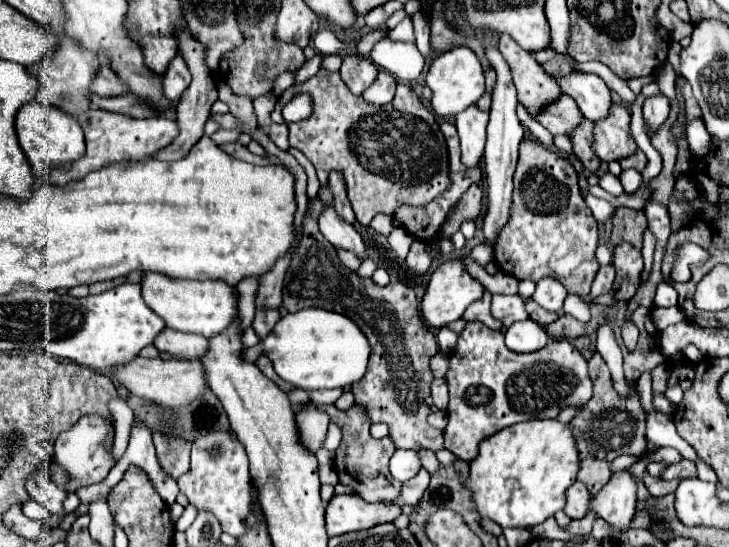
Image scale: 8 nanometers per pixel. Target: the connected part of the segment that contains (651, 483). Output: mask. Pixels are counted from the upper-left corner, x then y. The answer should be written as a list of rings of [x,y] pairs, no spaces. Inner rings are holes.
[[[647,471],[643,473],[643,483],[645,487],[649,489],[649,493],[655,497],[655,495],[667,495],[667,493],[675,493],[677,485],[679,485],[681,479],[673,479],[673,481],[663,481],[663,479],[657,479],[657,477],[651,477]]]

